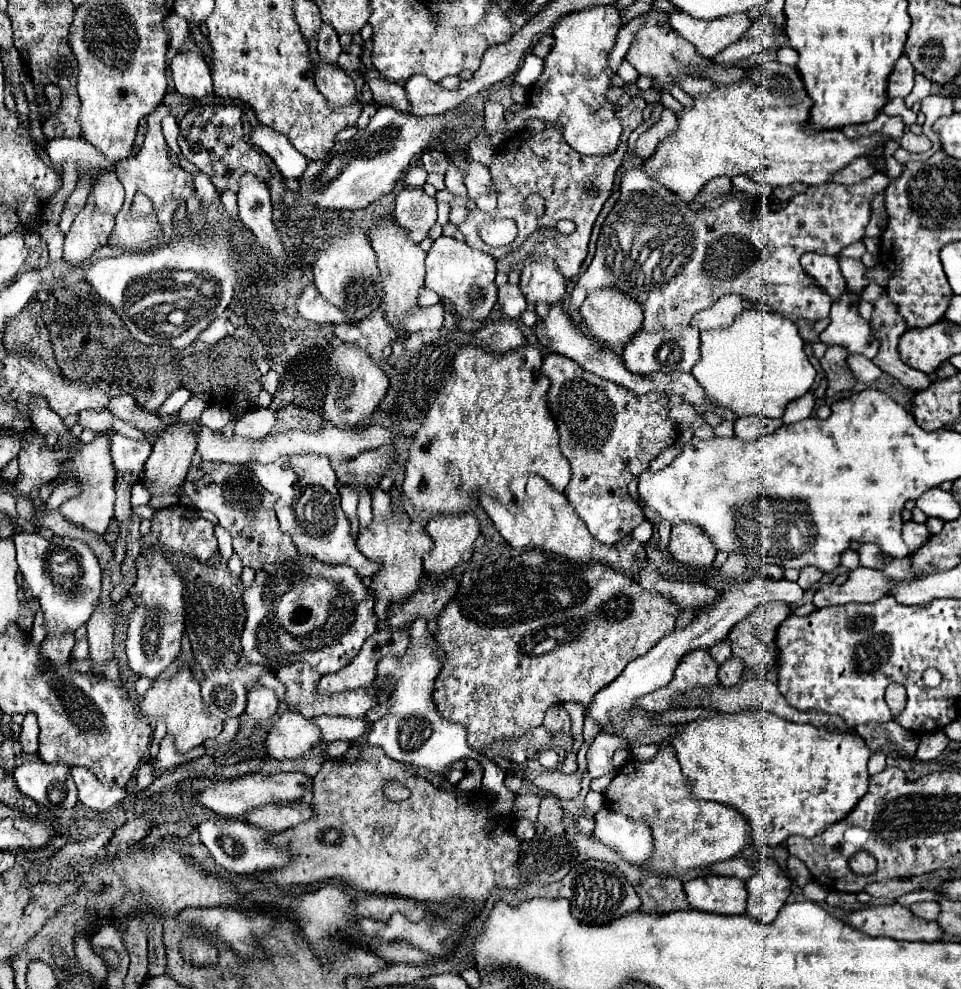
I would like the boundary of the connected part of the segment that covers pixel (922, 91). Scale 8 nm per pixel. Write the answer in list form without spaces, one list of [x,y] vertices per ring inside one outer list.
[[[916,74],[916,78],[914,78],[914,90],[912,90],[912,94],[906,98],[906,104],[912,106],[914,102],[922,100],[922,98],[928,96],[930,92],[932,92],[932,82],[930,82],[928,78],[924,78],[922,74]]]

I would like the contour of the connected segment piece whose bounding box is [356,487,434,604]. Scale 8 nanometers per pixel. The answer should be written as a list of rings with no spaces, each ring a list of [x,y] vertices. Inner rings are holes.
[[[376,487],[371,494],[360,495],[357,507],[360,532],[356,544],[366,558],[382,562],[382,570],[374,576],[374,588],[370,590],[374,600],[396,604],[416,590],[418,578],[422,576],[422,556],[432,550],[434,542],[428,536],[424,522],[412,522],[408,516],[394,516],[391,513],[388,492]]]

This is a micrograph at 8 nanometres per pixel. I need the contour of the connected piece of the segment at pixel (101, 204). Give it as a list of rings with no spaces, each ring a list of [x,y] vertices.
[[[102,172],[90,192],[90,204],[96,208],[116,214],[124,204],[124,188],[114,172]]]

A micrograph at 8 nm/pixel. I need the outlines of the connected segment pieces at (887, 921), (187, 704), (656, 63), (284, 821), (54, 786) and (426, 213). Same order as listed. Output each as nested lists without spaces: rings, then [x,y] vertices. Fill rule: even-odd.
[[[900,904],[888,906],[868,906],[862,910],[848,912],[840,918],[848,926],[868,934],[868,936],[888,936],[894,940],[940,940],[942,930],[936,922],[916,920],[908,908]]]
[[[178,670],[172,678],[158,678],[142,696],[140,700],[140,712],[146,718],[164,718],[168,726],[168,734],[174,736],[174,744],[178,752],[188,752],[196,746],[202,746],[204,740],[216,738],[222,732],[224,722],[216,716],[208,716],[208,708],[200,696],[198,680],[192,676],[190,670]]]
[[[656,8],[650,10],[646,14],[646,22],[634,34],[634,42],[626,54],[626,60],[638,70],[638,74],[646,74],[654,78],[660,84],[660,88],[666,84],[676,84],[676,80],[686,74],[684,70],[680,70],[680,66],[706,68],[712,64],[712,60],[700,58],[696,48],[692,48],[692,44],[688,44],[682,36],[676,36],[676,32],[670,28],[666,20],[668,20],[668,14],[664,10],[656,10]]]
[[[306,802],[294,804],[264,804],[260,808],[254,808],[252,812],[246,812],[244,820],[254,826],[262,826],[272,832],[284,832],[312,816],[312,808]]]
[[[24,762],[12,772],[12,776],[16,778],[20,792],[30,796],[36,804],[48,806],[52,792],[56,792],[56,800],[62,804],[62,808],[74,808],[78,802],[78,790],[70,774],[70,766],[64,762]]]
[[[404,188],[396,196],[396,222],[404,230],[430,230],[436,224],[436,202],[422,188]]]

